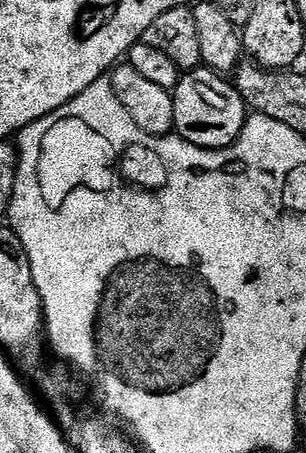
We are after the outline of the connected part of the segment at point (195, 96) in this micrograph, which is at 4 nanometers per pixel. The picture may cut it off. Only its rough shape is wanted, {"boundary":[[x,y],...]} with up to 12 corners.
{"boundary":[[207,68],[172,91],[175,133],[207,150],[232,146],[250,113]]}

